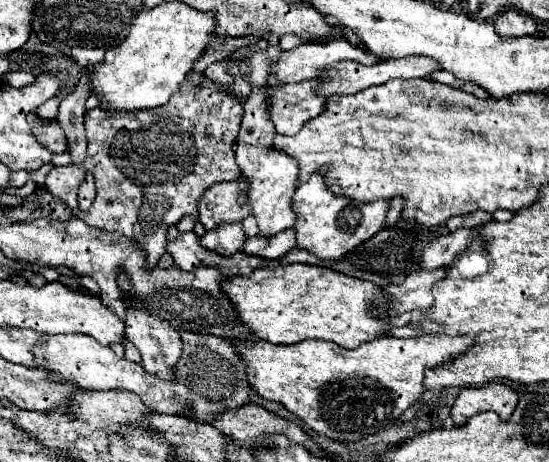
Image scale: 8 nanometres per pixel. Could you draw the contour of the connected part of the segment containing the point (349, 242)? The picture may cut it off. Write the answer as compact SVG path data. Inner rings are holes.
M319 174L311 176L305 184L301 184L293 194L293 210L297 214L295 234L297 248L305 248L325 262L341 262L349 252L367 242L385 226L385 214L389 210L387 200L363 204L355 200L347 200L345 196L331 196L323 178Z

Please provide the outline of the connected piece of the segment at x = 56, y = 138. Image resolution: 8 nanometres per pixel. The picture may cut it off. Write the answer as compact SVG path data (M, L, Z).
M53 124L53 126L33 126L33 136L53 154L57 152L65 152L67 150L67 138L61 130L59 124Z

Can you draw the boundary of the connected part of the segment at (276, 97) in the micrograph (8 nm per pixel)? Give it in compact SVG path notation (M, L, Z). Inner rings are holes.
M307 80L267 88L269 120L275 124L279 134L295 136L307 120L315 118L323 110L325 98L313 92L317 84L319 80Z

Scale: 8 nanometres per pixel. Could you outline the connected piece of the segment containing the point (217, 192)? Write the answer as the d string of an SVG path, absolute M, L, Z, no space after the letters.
M243 180L217 182L205 190L197 202L199 222L205 226L205 230L219 228L221 224L241 222L251 214L251 208L247 208L247 204L239 206L237 202L239 188L247 188L247 184L243 184Z

